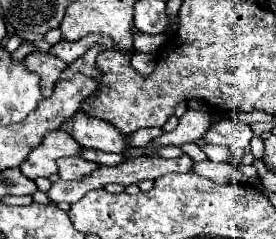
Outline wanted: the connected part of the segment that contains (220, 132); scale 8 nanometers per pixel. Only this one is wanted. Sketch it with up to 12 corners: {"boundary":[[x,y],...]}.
{"boundary":[[222,120],[204,134],[206,144],[248,148],[252,128]]}

